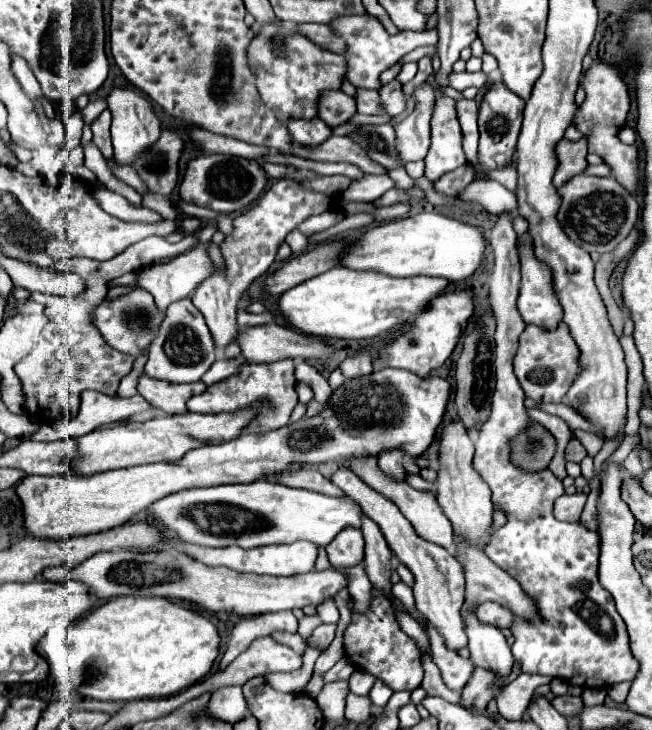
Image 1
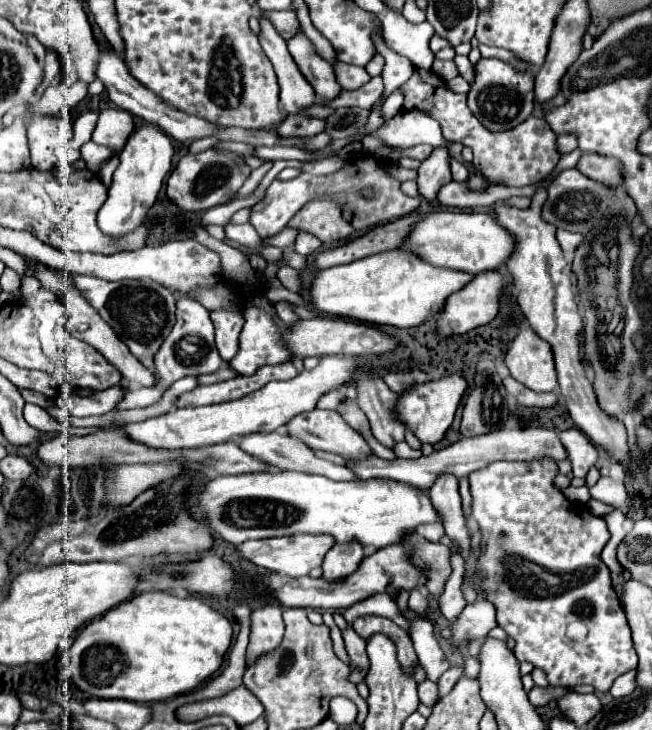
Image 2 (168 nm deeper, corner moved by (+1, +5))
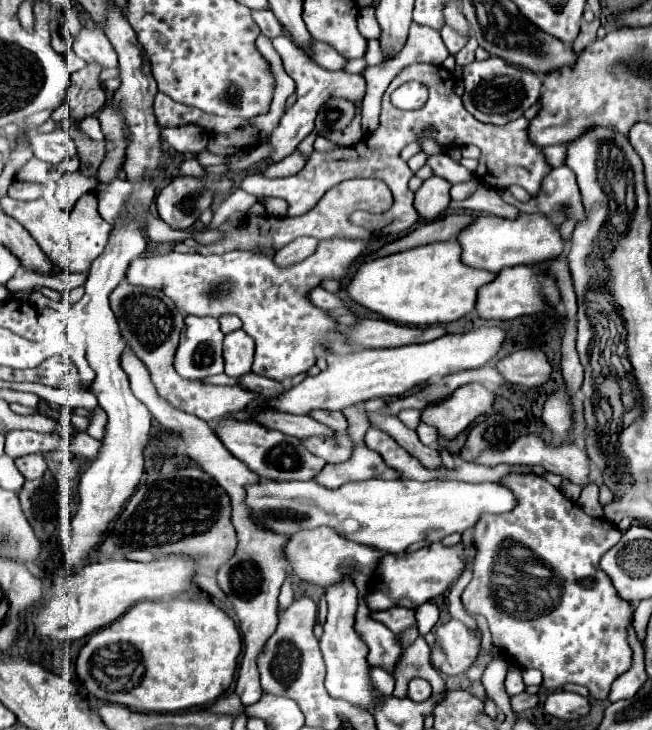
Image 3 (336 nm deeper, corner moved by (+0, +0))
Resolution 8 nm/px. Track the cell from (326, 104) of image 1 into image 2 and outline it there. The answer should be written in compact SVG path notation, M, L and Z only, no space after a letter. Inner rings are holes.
M299 33L287 41L287 47L289 47L295 63L299 65L301 73L305 75L305 79L315 89L315 95L319 97L319 101L329 103L331 99L337 99L337 95L343 89L339 87L339 83L335 83L333 67L317 55L313 43L303 33Z

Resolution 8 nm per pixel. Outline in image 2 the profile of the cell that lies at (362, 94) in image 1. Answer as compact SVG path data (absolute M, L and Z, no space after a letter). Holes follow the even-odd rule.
M337 63L335 75L337 75L339 85L347 91L355 91L355 87L363 87L363 83L367 83L371 79L363 67L355 67L355 65L347 65L347 63Z

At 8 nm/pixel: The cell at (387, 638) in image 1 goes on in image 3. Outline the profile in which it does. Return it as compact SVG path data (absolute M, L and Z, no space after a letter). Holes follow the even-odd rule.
M388 608L384 612L372 612L372 618L382 622L384 626L388 626L396 634L416 624L414 610L410 610L410 608Z

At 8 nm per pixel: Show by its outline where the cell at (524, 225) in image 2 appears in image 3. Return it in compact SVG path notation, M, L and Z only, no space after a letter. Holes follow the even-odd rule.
M482 184L470 198L466 198L462 202L452 202L452 208L464 208L464 210L502 216L502 218L510 218L510 220L518 216L518 210L514 206L502 202L502 198L496 194L494 188L488 188Z

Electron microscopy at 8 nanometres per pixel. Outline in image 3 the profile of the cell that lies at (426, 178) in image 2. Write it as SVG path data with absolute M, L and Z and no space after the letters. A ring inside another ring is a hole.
M428 178L420 186L414 198L414 208L422 222L434 220L450 204L450 182L444 178Z

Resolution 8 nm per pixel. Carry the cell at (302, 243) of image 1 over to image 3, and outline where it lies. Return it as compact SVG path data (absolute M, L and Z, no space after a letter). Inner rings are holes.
M296 238L294 242L286 244L282 250L278 250L274 254L276 264L288 266L288 264L300 262L306 256L312 256L316 252L316 246L318 246L318 240L312 240L312 238Z

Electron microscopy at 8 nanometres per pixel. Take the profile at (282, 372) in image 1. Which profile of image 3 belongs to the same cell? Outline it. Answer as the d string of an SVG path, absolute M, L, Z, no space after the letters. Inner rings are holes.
M126 280L112 292L110 296L112 310L118 318L120 334L124 336L126 344L134 350L134 354L146 364L146 368L152 374L152 382L160 396L164 396L170 404L174 404L178 410L184 410L188 414L194 414L206 422L220 420L224 416L232 416L232 412L240 412L244 404L250 404L258 394L244 390L240 386L214 386L204 384L202 380L184 380L174 370L174 354L178 348L180 332L184 328L184 316L182 312L164 296L162 292L156 292L152 288L142 288L128 284Z

